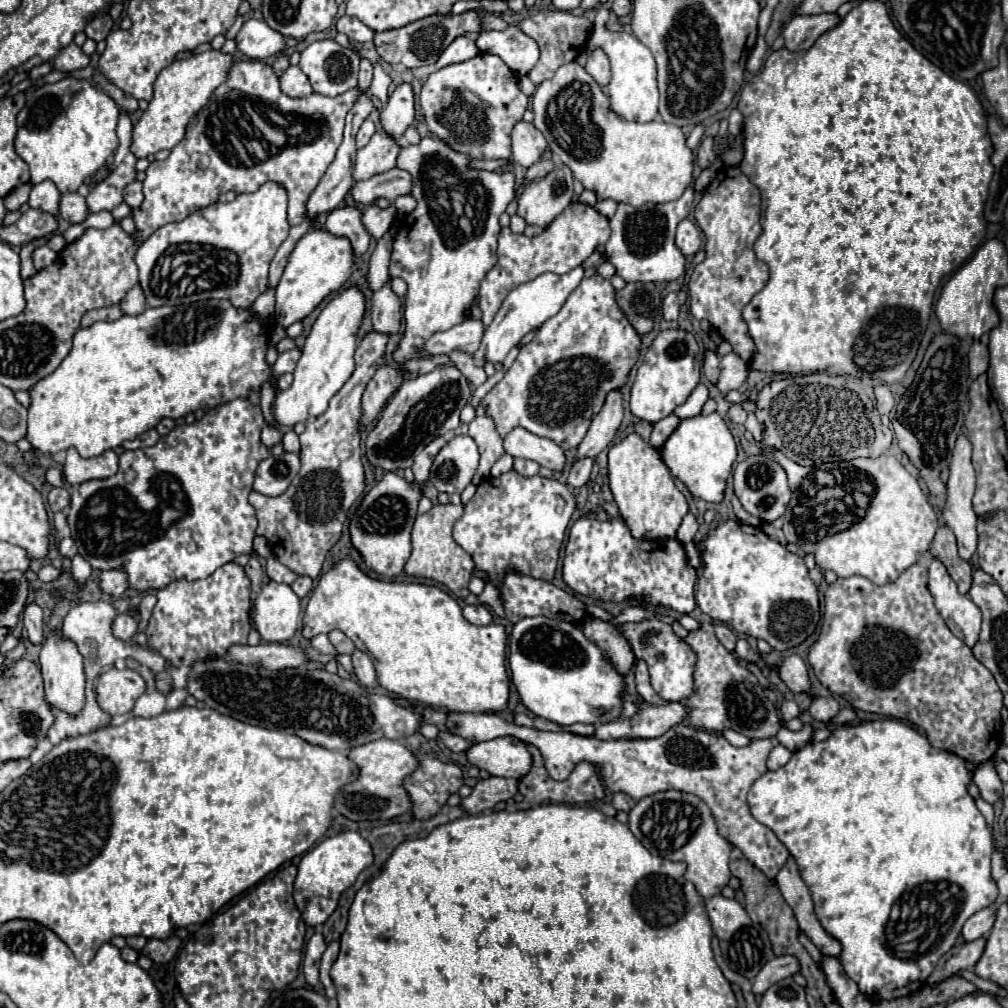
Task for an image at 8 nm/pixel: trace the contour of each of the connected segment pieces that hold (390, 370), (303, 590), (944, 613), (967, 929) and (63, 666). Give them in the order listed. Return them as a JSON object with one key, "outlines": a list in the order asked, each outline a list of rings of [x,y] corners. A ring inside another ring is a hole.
{"outlines":[[[[391,365],[377,369],[377,373],[369,381],[369,385],[363,393],[363,399],[361,399],[361,409],[363,409],[363,415],[359,421],[361,431],[365,431],[365,427],[379,417],[387,399],[399,389],[401,383],[403,383],[403,377],[401,377],[399,369],[395,369]]],[[[299,577],[299,579],[291,585],[291,589],[293,589],[299,597],[305,597],[305,595],[309,595],[309,591],[313,589],[313,579],[311,579],[311,577]]],[[[935,557],[929,565],[929,591],[935,599],[937,611],[945,619],[950,631],[963,639],[965,645],[973,647],[979,639],[981,611],[967,595],[961,595],[957,591],[957,585],[949,577],[945,565],[941,565],[941,561],[937,561]]],[[[985,907],[985,909],[977,911],[963,925],[965,941],[973,941],[973,939],[977,939],[981,935],[987,935],[991,931],[993,923],[995,923],[995,909],[993,907]]],[[[51,633],[41,649],[41,673],[43,673],[43,685],[45,685],[45,699],[51,707],[61,709],[69,715],[75,715],[85,705],[85,673],[83,673],[83,659],[77,651],[77,647],[63,639],[59,633]]]]}

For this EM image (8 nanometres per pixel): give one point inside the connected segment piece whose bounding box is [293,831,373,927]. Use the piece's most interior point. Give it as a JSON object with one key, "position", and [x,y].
{"position":[323,873]}

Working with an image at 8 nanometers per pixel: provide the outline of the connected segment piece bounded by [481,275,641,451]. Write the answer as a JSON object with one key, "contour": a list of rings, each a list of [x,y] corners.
{"contour":[[[601,275],[583,279],[581,285],[567,297],[561,311],[535,331],[535,337],[521,347],[505,377],[483,397],[481,405],[485,407],[485,415],[493,417],[501,437],[515,427],[523,427],[529,433],[555,441],[565,451],[575,449],[583,441],[593,415],[601,411],[605,395],[627,383],[629,371],[639,357],[639,347],[641,337],[617,307],[615,289],[609,279],[603,279]]]}

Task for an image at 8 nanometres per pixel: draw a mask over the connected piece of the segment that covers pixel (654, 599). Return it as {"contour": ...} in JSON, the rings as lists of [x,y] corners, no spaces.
{"contour":[[[603,511],[599,517],[581,517],[573,523],[563,557],[565,585],[593,601],[623,603],[627,599],[643,599],[653,607],[663,605],[677,613],[691,613],[695,607],[693,587],[697,575],[687,565],[683,545],[677,539],[635,539],[621,519],[613,519]]]}

